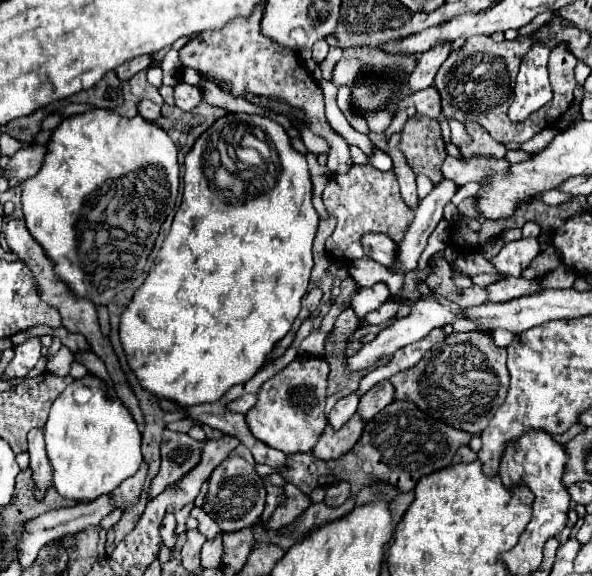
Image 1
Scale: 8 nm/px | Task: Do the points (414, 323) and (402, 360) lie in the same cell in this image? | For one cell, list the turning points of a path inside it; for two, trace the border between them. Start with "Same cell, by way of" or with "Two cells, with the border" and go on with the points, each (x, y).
Two cells, with the border (367, 371), (373, 370), (376, 366), (390, 360), (394, 353), (402, 347), (423, 339), (435, 328), (441, 328)

